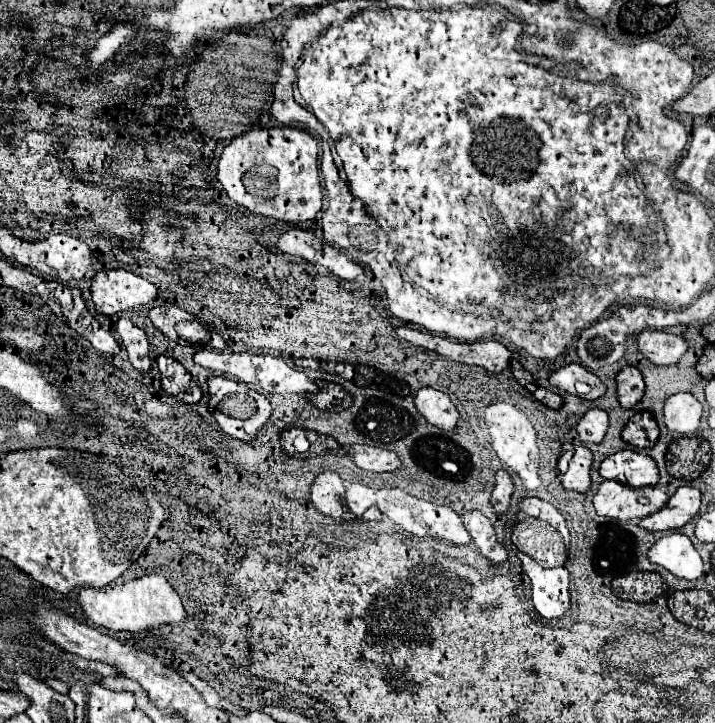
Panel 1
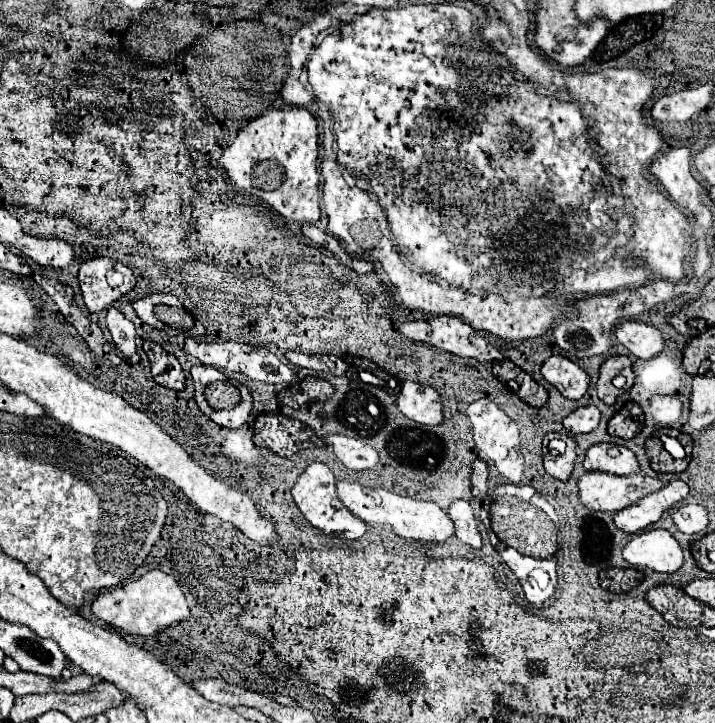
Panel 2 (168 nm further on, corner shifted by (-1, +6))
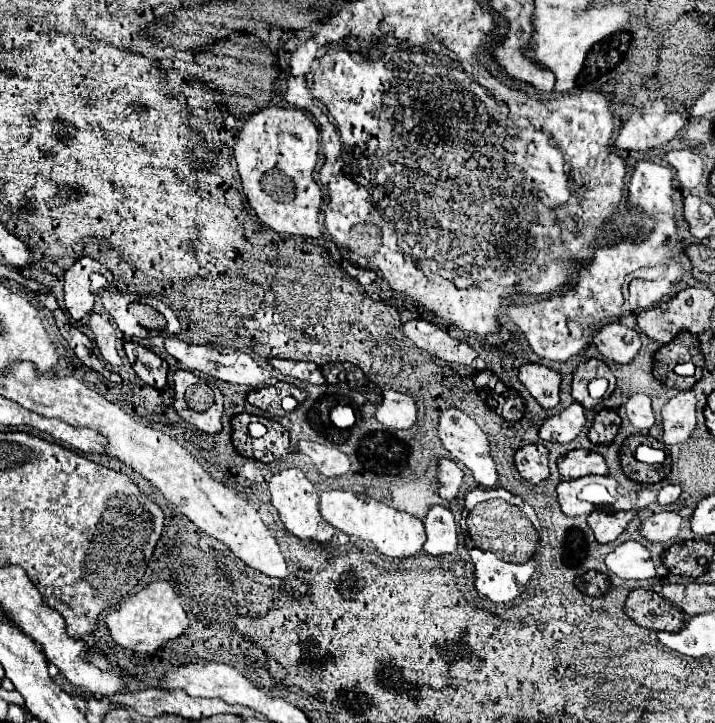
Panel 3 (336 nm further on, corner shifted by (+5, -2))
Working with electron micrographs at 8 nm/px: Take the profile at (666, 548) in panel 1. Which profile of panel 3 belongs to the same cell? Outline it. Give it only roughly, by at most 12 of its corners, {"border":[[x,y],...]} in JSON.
{"border":[[626,541],[606,555],[620,579],[656,577],[650,551]]}

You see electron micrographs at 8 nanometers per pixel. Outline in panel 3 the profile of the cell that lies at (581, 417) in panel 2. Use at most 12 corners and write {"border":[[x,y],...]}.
{"border":[[578,403],[542,421],[542,441],[570,443],[586,423]]}

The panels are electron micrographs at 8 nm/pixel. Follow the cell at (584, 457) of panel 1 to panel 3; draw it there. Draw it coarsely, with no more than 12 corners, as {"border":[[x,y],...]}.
{"border":[[524,445],[514,453],[522,479],[548,477],[548,449]]}

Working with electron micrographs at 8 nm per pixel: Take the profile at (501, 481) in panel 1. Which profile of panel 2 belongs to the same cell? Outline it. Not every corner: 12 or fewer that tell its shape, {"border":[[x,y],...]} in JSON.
{"border":[[472,463],[472,493],[486,497],[488,463]]}

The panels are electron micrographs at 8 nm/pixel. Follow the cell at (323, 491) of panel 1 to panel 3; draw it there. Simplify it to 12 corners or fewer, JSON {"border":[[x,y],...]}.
{"border":[[300,469],[268,481],[284,527],[302,539],[346,545],[318,511],[318,491]]}

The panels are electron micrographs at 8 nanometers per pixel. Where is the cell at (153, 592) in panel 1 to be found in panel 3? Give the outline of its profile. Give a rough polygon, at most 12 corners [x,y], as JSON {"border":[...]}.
{"border":[[168,581],[127,597],[106,625],[136,653],[154,653],[188,629]]}

